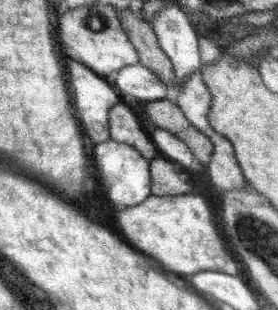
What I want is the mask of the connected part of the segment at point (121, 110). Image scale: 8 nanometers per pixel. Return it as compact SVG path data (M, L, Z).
M118 103L109 111L109 132L112 140L131 144L149 160L160 155L157 147L154 147L154 143L146 135L146 131L142 129L138 117L130 111L130 107L122 103Z

